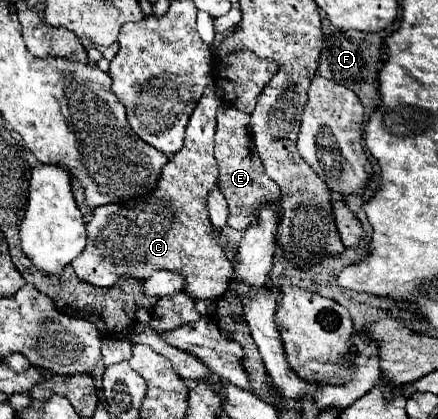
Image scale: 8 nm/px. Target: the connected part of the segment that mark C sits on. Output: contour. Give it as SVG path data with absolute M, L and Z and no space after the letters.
M204 91L186 127L184 147L164 165L156 189L134 203L110 203L92 209L84 251L72 261L78 279L96 287L112 287L120 279L144 279L152 271L178 271L186 279L186 293L198 299L222 297L232 279L232 263L212 237L208 193L218 185L214 161L216 109L220 101Z

